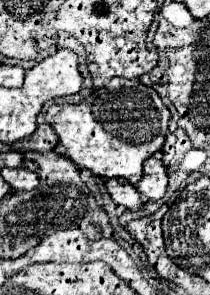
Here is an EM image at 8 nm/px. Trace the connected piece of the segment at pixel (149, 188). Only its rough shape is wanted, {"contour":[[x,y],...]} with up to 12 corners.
{"contour":[[156,157],[144,163],[136,187],[146,199],[158,201],[166,193],[168,173]]}

